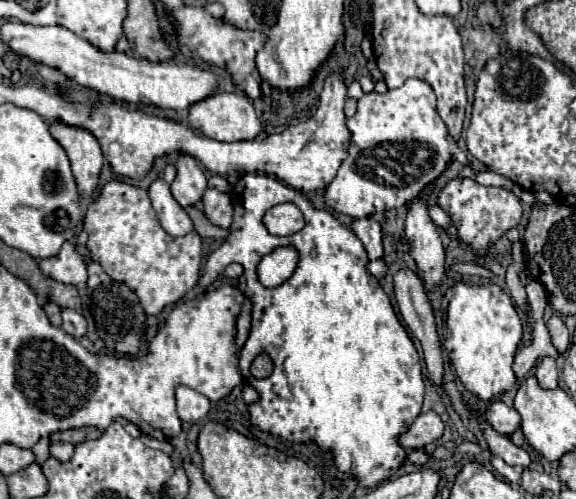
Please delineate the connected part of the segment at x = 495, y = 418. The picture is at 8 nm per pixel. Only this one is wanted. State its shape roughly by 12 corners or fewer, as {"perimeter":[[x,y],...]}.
{"perimeter":[[503,401],[487,407],[487,423],[501,435],[519,429],[521,417]]}

